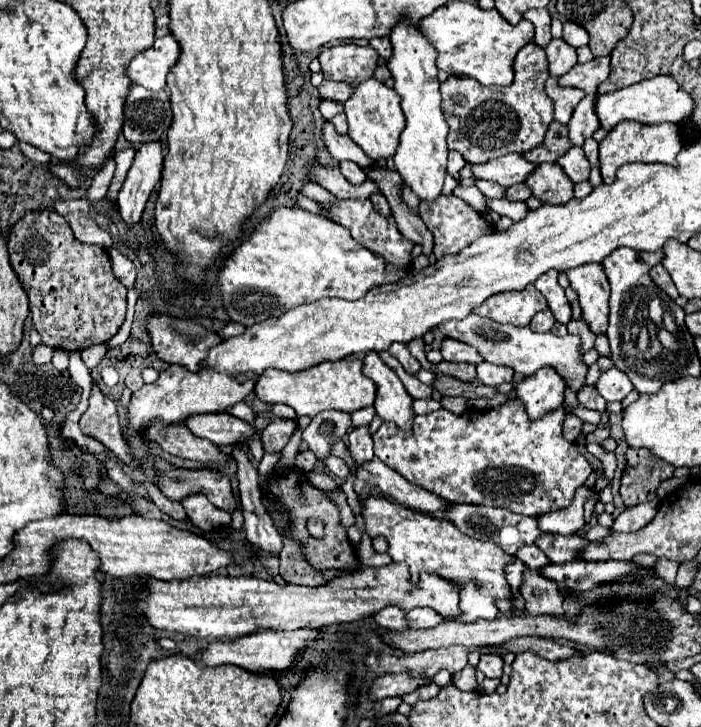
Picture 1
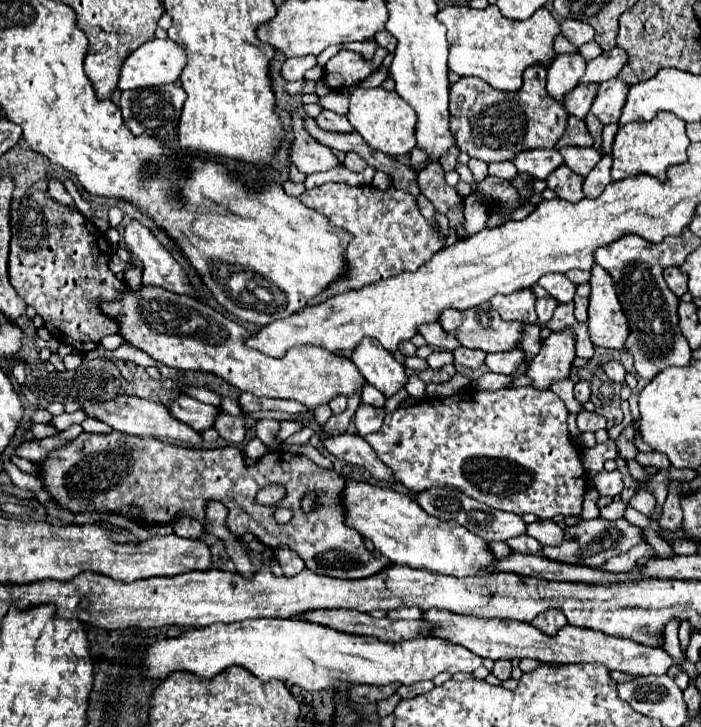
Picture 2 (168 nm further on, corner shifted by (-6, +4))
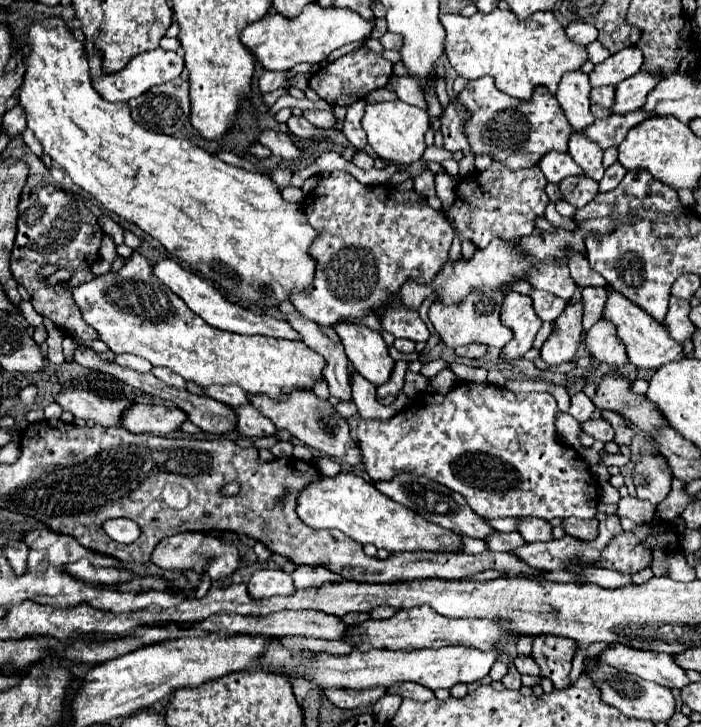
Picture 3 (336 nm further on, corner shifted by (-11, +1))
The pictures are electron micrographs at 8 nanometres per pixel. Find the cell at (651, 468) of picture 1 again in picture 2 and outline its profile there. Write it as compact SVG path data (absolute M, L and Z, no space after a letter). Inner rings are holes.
M629 424L621 432L621 436L615 440L615 444L617 444L617 450L619 450L619 454L621 454L623 460L635 458L639 454L639 450L635 448L635 424Z

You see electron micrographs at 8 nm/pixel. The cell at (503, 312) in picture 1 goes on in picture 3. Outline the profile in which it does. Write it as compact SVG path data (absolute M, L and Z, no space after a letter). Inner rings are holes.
M508 293L504 297L504 303L502 303L500 321L506 327L512 327L512 333L514 333L512 341L502 349L502 353L510 359L524 357L524 353L532 347L534 335L542 327L542 321L536 315L528 295Z

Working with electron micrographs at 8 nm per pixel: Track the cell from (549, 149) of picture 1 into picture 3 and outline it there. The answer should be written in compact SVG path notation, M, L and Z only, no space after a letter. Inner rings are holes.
M644 109L630 111L626 115L612 113L608 119L598 119L584 133L588 133L588 137L592 141L596 141L602 149L608 149L608 147L614 147L614 145L618 147L626 139L626 133L648 117L650 117L650 113L644 111Z

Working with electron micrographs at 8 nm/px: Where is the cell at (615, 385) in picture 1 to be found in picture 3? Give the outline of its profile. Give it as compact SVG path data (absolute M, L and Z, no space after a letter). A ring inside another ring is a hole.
M598 319L582 337L582 343L590 357L608 363L612 371L620 371L628 363L624 343L620 341L616 327L608 319Z

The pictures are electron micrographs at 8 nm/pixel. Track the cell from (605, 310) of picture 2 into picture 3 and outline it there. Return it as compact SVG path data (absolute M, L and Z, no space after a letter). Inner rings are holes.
M608 287L608 307L604 309L604 317L608 317L608 321L612 321L616 325L618 335L626 345L626 353L628 353L628 359L632 365L636 365L640 369L658 369L668 361L684 359L682 343L674 341L672 335L666 333L668 329L664 325L656 323L656 319L652 319L646 311L642 311L638 305L624 299L624 295L612 291L610 287Z

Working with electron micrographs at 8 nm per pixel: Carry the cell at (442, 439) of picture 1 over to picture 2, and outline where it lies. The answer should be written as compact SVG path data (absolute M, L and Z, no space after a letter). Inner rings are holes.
M525 386L525 388L501 388L497 392L471 392L471 394L455 394L449 398L427 398L415 406L409 408L397 408L395 412L387 414L383 420L383 426L373 432L371 436L367 436L365 440L373 446L373 450L379 454L379 458L393 468L395 478L405 484L409 490L415 492L425 492L433 486L437 488L457 488L459 492L491 506L497 510L505 510L505 512L513 512L513 514L537 514L539 518L553 518L557 514L563 516L579 516L581 514L581 504L583 504L583 494L585 494L585 486L587 486L587 478L585 478L585 470L581 464L581 452L577 450L577 446L571 440L569 428L567 428L567 408L563 404L563 400L559 400L559 396L555 396L555 392L535 392L535 388Z

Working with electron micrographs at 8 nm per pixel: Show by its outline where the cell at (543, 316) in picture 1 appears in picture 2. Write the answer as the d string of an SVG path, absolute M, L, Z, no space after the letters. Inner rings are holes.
M539 298L537 300L537 316L539 316L539 324L543 326L543 324L547 324L549 320L551 320L551 316L553 316L553 310L557 308L557 300L555 298Z

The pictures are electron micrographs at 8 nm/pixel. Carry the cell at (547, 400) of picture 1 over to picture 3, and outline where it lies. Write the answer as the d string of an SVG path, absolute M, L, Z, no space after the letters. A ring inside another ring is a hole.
M582 301L566 303L564 311L554 321L554 329L540 349L548 365L568 363L574 359L582 339Z

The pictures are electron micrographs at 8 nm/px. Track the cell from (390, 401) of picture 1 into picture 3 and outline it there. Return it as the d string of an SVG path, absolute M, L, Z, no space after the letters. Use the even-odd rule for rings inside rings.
M338 323L334 325L334 331L346 349L346 357L364 379L374 385L388 381L394 359L388 355L380 331L356 323Z

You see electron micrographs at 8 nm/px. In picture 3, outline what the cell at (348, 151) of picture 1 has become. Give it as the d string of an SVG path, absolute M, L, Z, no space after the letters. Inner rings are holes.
M302 111L304 119L308 119L314 127L322 127L322 129L330 129L336 125L336 119L332 115L332 111Z

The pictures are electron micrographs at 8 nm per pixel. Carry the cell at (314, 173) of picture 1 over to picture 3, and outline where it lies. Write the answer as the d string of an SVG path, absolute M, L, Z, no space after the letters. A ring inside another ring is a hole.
M264 129L260 135L258 135L258 143L268 147L274 155L280 155L288 161L292 159L298 159L302 155L302 149L298 149L294 145L294 141L290 139L288 133L280 133L280 131L272 131L272 129Z

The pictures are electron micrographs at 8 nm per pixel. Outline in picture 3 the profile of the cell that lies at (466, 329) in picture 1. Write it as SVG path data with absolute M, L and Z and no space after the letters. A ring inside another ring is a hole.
M474 287L458 305L444 305L442 301L434 301L428 309L428 319L434 325L440 339L446 347L460 347L470 343L484 343L488 347L502 349L510 339L512 331L500 323L500 303L504 295L492 287Z

